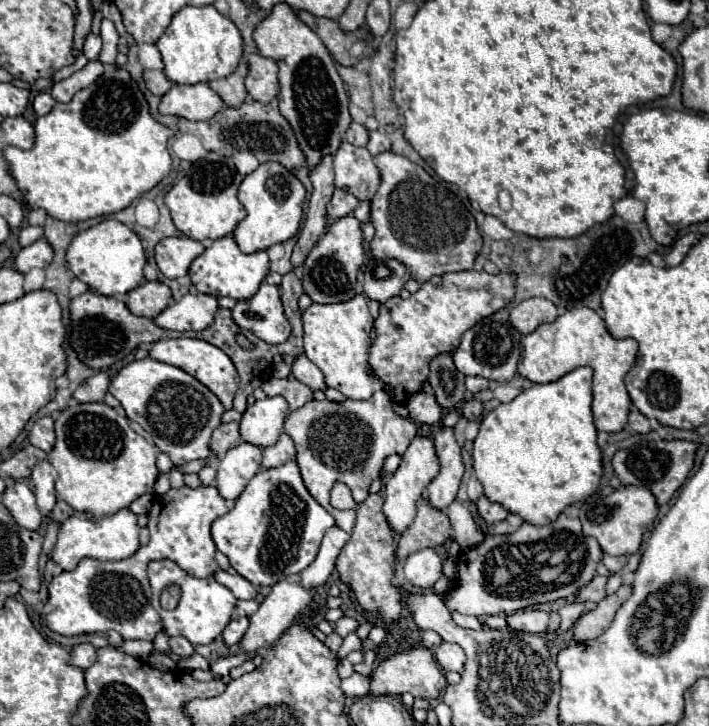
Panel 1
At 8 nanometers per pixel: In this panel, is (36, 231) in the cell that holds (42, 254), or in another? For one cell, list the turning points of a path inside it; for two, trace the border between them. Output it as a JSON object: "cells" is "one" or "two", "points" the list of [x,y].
{"cells":"two","points":[[21,247],[30,246],[32,242],[36,242],[36,240],[39,240],[40,238],[44,237]]}

